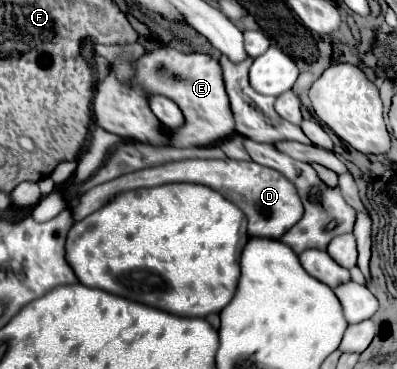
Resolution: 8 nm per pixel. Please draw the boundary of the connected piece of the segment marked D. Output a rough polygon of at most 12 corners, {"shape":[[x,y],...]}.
{"shape":[[180,160],[88,190],[82,220],[114,196],[168,182],[220,192],[248,234],[278,240],[302,218],[280,172],[242,160]]}

